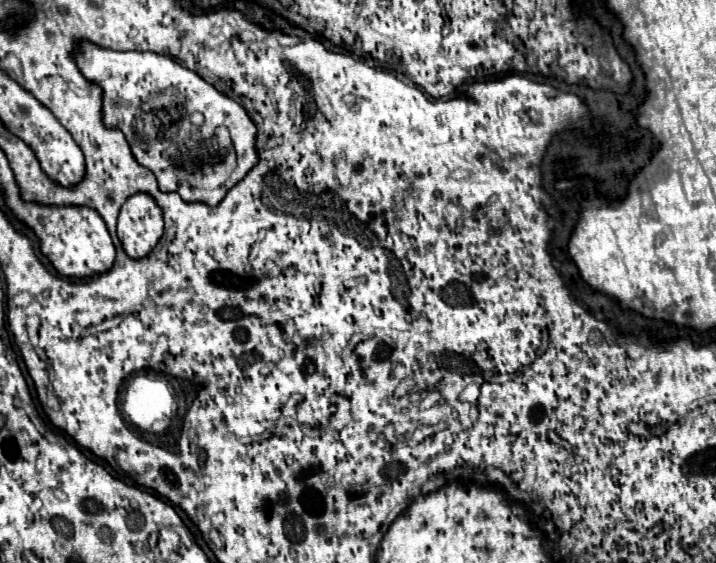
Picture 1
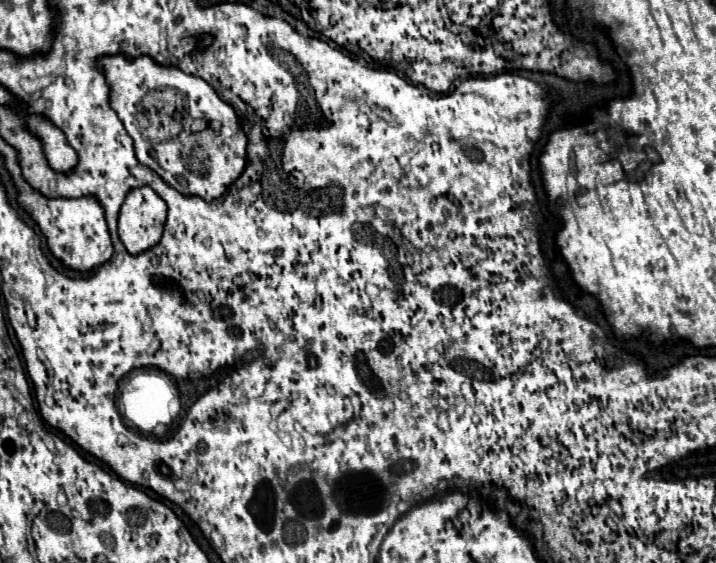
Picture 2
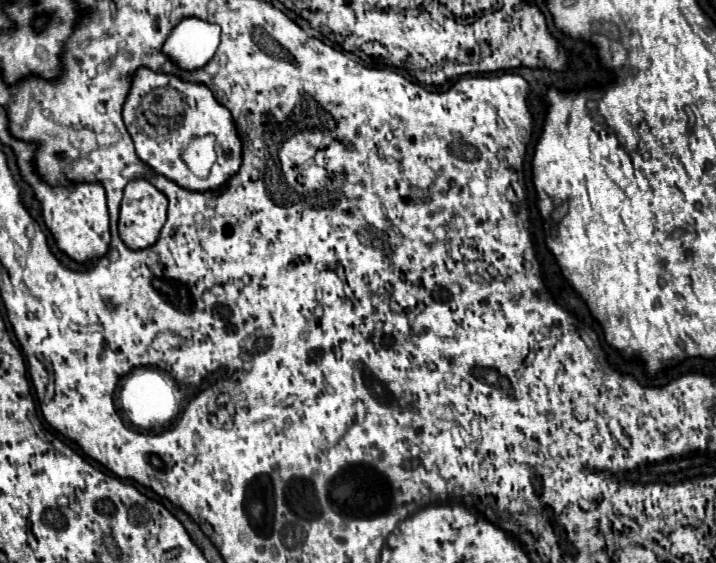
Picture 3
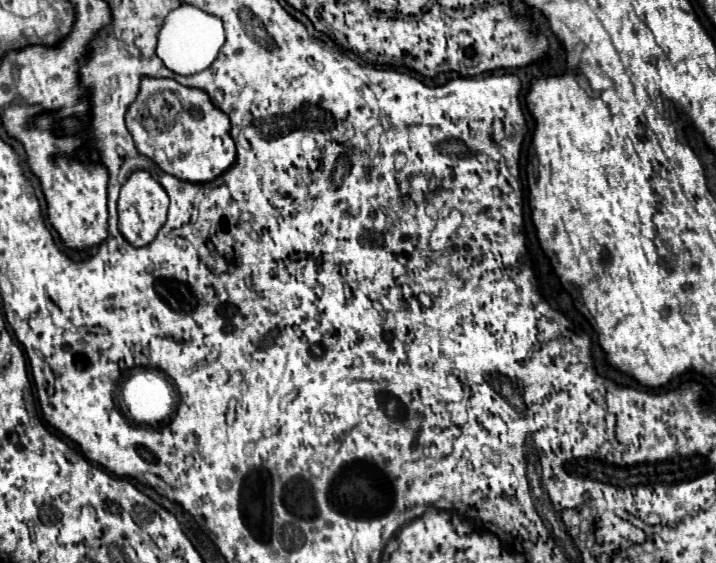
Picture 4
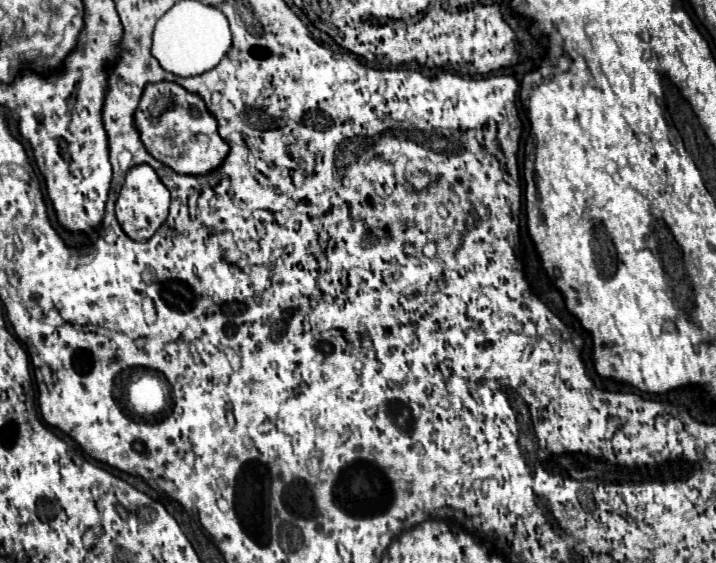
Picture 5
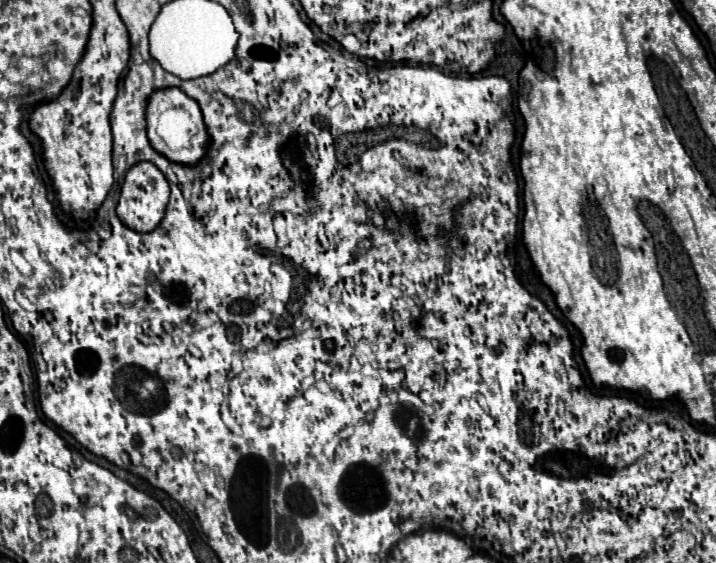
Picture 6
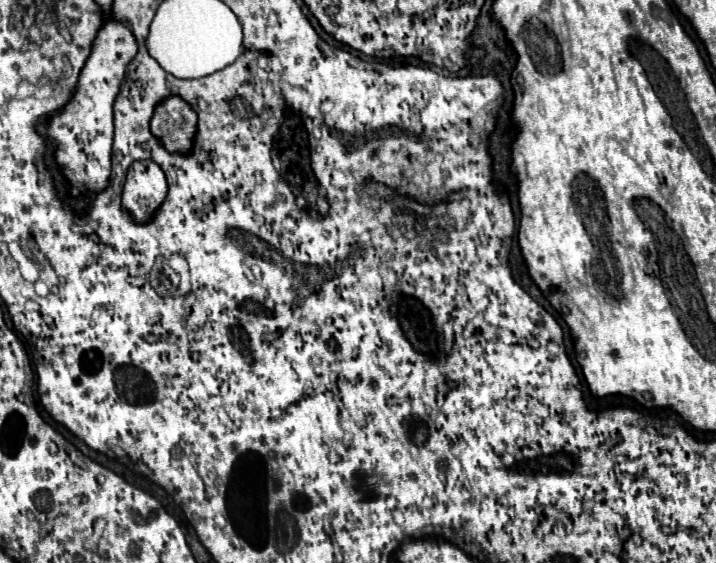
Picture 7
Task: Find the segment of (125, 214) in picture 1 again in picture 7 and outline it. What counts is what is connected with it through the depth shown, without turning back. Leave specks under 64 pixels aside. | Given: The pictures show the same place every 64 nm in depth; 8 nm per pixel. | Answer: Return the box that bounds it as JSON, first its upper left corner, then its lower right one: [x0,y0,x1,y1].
[122,160,166,220]

